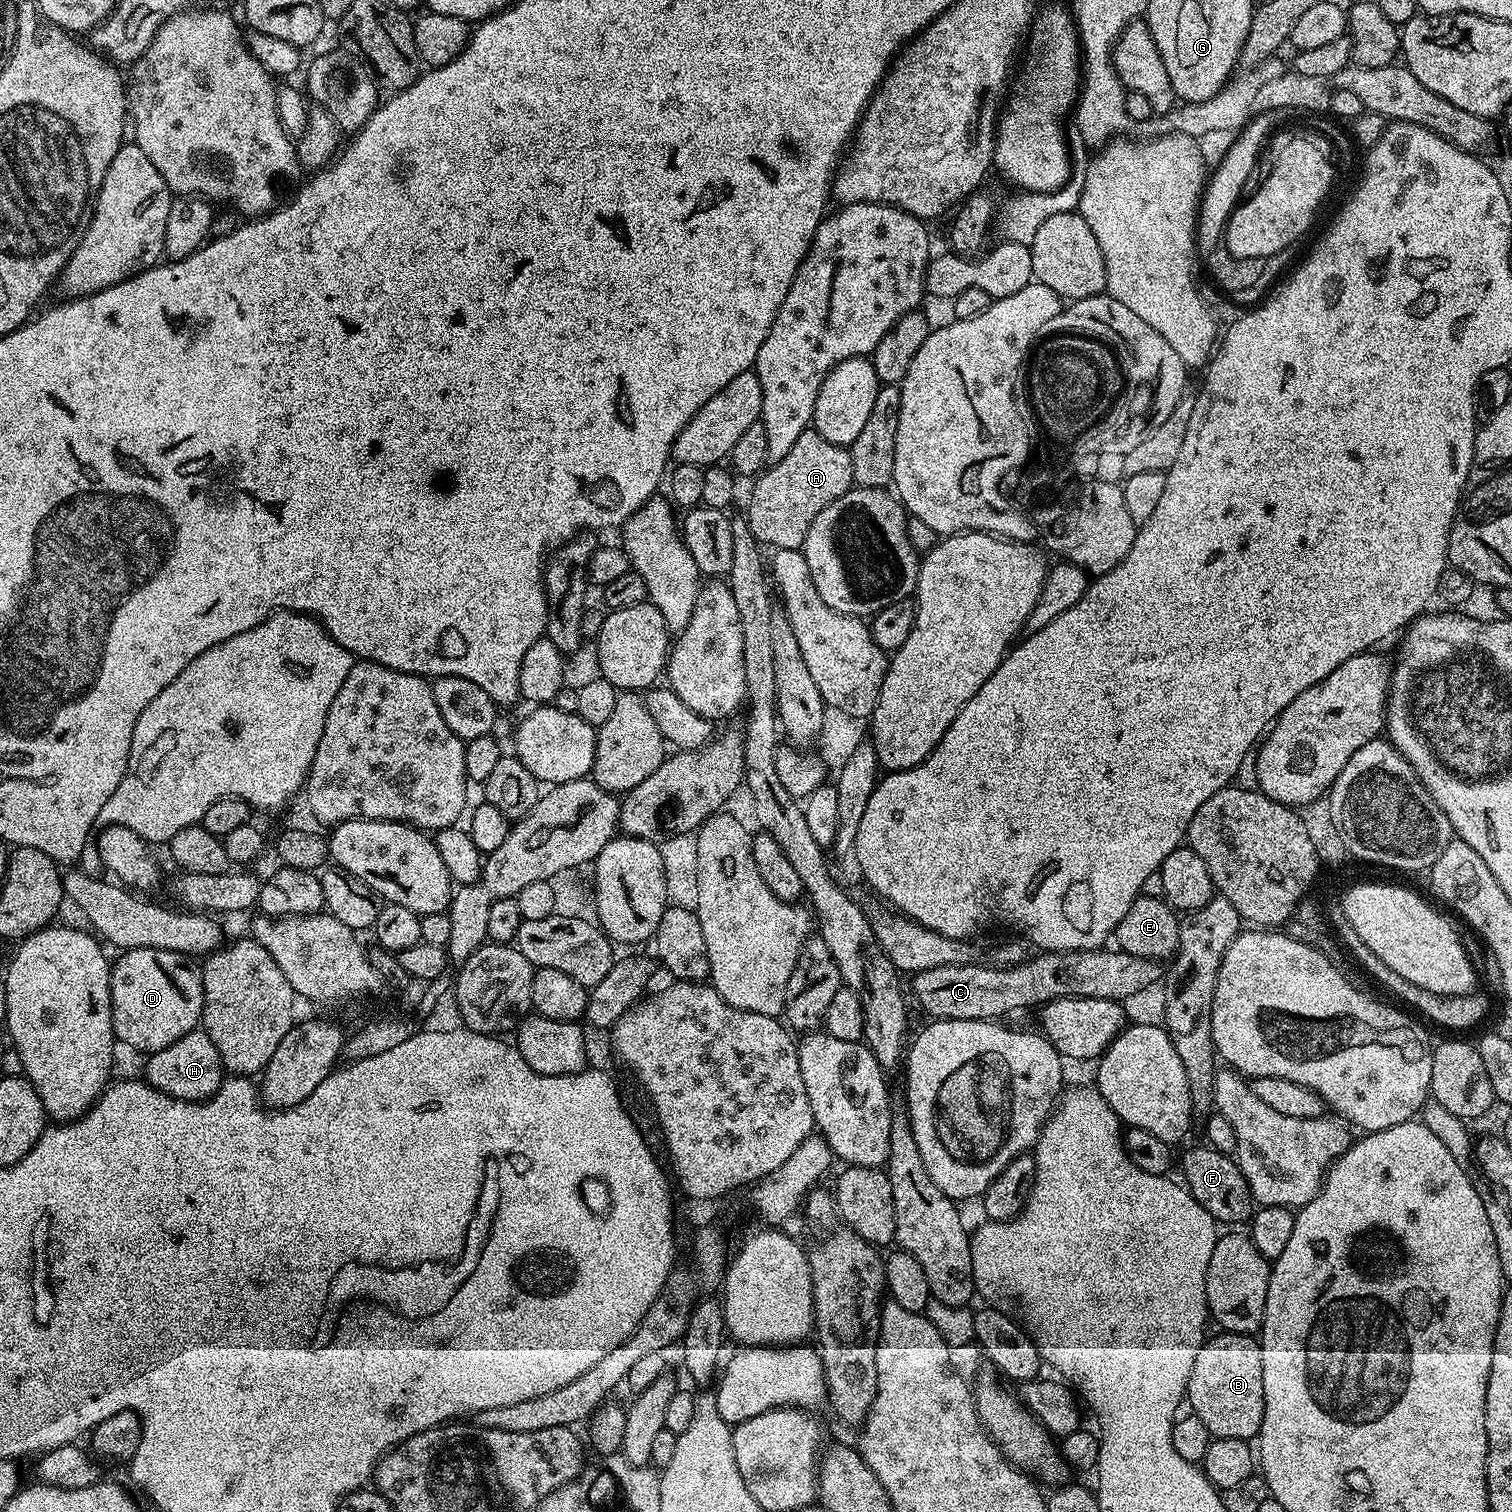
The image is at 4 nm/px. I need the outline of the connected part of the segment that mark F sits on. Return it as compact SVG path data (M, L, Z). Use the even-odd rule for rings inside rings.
M1211 1146L1192 1148L1184 1157L1179 1157L1178 1168L1184 1171L1183 1183L1188 1193L1195 1198L1198 1206L1206 1210L1224 1226L1240 1226L1240 1223L1251 1221L1254 1211L1252 1191L1242 1174L1240 1165L1227 1152L1219 1152Z

